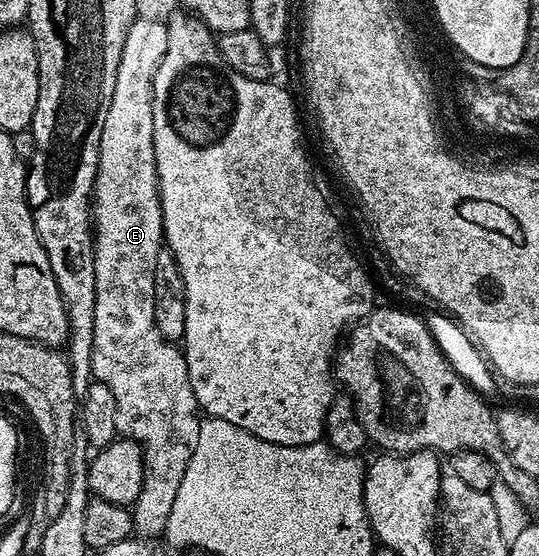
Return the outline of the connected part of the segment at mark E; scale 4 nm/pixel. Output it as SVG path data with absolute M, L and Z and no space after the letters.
M139 18L131 26L127 34L127 42L123 44L123 54L119 58L119 74L115 74L115 94L111 94L111 107L107 110L107 118L103 122L103 134L99 138L99 162L97 177L93 183L91 197L91 219L93 222L93 253L95 254L95 344L91 350L91 366L93 380L103 382L107 390L115 398L115 426L118 437L128 438L141 448L143 458L143 490L139 490L139 498L131 506L133 526L136 535L141 538L157 538L162 535L167 526L167 518L171 518L171 506L175 502L175 494L179 490L179 482L183 482L183 474L187 474L187 462L191 462L191 454L195 454L195 446L199 446L199 426L202 417L199 415L195 390L191 386L191 378L187 374L185 353L172 340L165 340L159 334L159 326L155 326L155 262L163 250L165 231L163 230L163 214L161 199L157 185L157 167L155 166L155 138L153 137L153 79L155 70L163 62L163 54L167 54L168 23L157 20Z

